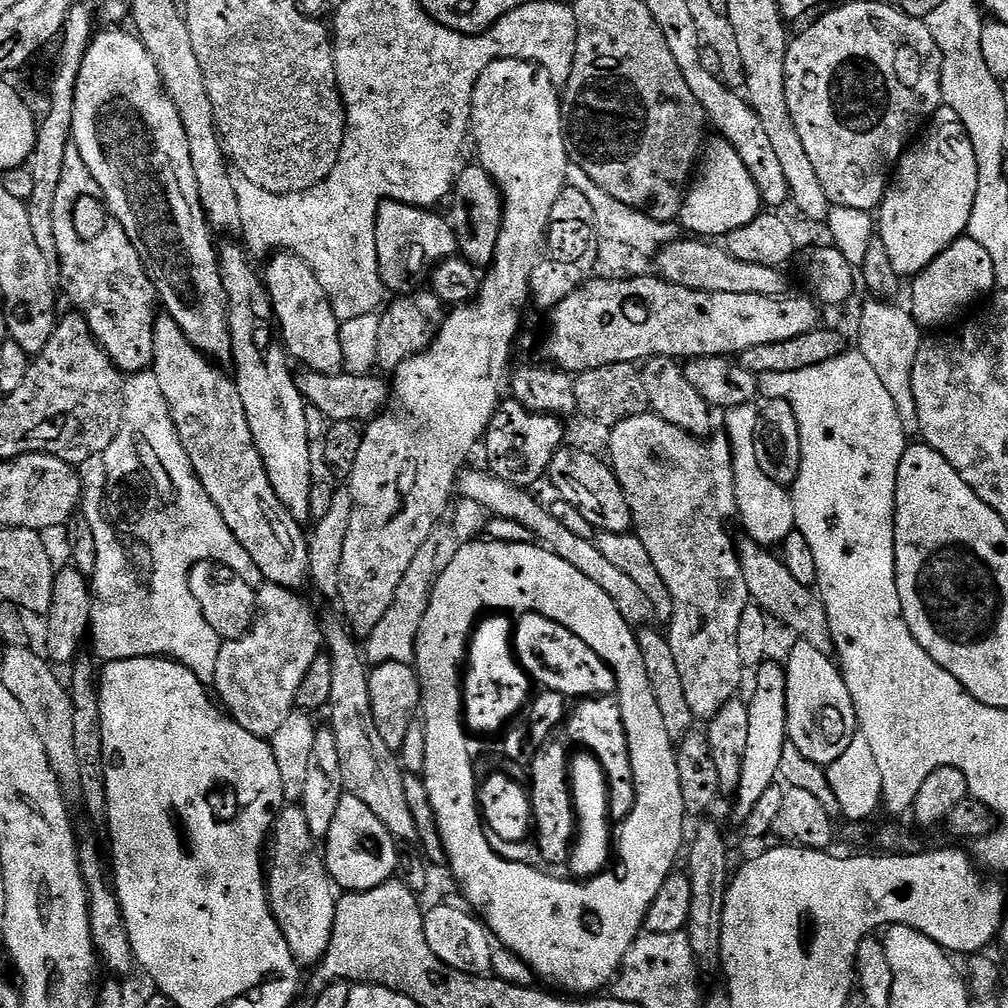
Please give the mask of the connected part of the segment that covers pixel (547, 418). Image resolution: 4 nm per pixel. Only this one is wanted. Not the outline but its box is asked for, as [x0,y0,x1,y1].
[482,398,565,489]

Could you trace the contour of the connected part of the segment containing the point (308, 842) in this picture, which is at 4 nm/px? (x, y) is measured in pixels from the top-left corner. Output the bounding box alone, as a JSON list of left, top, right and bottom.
[264,805,336,967]

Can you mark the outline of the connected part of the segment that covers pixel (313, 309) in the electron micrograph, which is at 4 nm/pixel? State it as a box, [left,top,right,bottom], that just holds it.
[262,251,343,376]

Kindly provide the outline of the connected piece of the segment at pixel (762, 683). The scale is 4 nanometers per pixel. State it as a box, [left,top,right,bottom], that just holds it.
[734,658,790,822]

